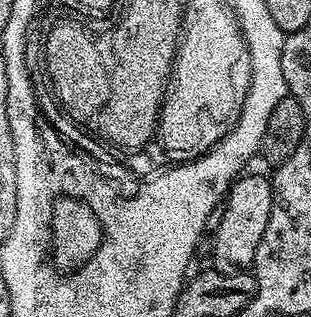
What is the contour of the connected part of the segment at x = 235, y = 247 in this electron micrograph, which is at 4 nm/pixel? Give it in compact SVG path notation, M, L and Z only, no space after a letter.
M245 172L229 187L229 193L223 199L225 211L223 221L219 223L219 232L215 236L213 253L211 255L212 269L224 274L239 274L248 271L255 260L255 252L259 252L259 240L263 240L263 232L267 232L267 220L271 216L273 203L273 183L268 177L261 174Z

